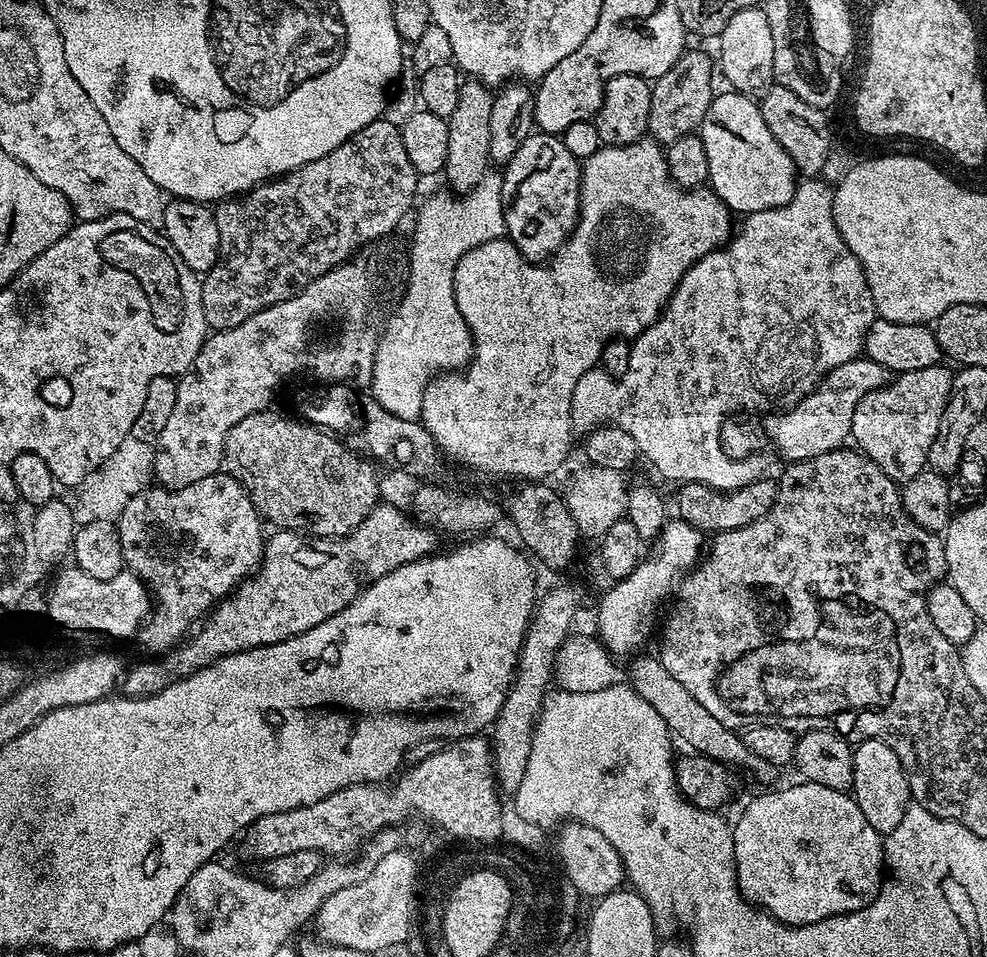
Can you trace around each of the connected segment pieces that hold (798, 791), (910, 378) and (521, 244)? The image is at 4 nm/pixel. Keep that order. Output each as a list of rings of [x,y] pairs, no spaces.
[[[807,782],[795,783],[789,788],[761,791],[764,793],[754,797],[734,820],[732,837],[736,880],[744,899],[780,924],[793,924],[797,928],[870,906],[885,879],[886,861],[881,833],[866,822],[866,814],[858,810],[848,792]]]
[[[938,363],[926,366],[924,370],[899,373],[895,378],[889,379],[887,384],[866,393],[858,402],[858,410],[854,410],[851,439],[855,447],[870,457],[891,480],[903,482],[914,478],[914,474],[925,471],[930,445],[938,434],[938,426],[942,426],[942,414],[946,410],[946,402],[952,389],[953,369],[944,367],[943,363]]]
[[[533,131],[518,146],[518,150],[503,165],[502,202],[504,203],[504,226],[507,239],[526,259],[544,262],[556,255],[564,241],[576,228],[576,219],[580,216],[580,181],[582,164],[570,150],[566,150],[563,139],[550,132]]]

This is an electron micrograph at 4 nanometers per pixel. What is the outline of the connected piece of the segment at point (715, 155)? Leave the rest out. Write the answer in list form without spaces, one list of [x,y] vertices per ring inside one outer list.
[[[724,90],[721,96],[720,93],[713,95],[712,105],[710,110],[706,110],[706,118],[700,124],[698,135],[706,146],[707,183],[730,210],[738,214],[761,212],[786,206],[786,202],[794,198],[798,183],[796,164],[780,145],[778,138],[770,134],[770,126],[766,126],[766,118],[762,118],[760,105],[751,95],[735,90]]]

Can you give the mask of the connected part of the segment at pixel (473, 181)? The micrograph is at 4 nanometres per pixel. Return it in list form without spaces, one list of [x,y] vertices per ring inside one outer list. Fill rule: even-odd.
[[[475,78],[463,81],[458,90],[458,106],[446,117],[450,142],[446,145],[443,175],[448,176],[447,187],[453,193],[463,194],[478,186],[490,168],[490,110],[494,110],[493,89]]]

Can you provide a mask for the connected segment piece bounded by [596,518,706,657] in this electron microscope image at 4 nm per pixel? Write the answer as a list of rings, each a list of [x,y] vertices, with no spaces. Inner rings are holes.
[[[669,519],[655,541],[656,549],[653,550],[652,557],[650,552],[625,580],[611,585],[612,589],[600,600],[600,613],[596,616],[600,623],[598,639],[610,653],[617,657],[624,656],[643,642],[644,611],[654,607],[668,591],[669,595],[679,585],[682,577],[696,567],[705,544],[705,533],[690,526],[685,520]]]

